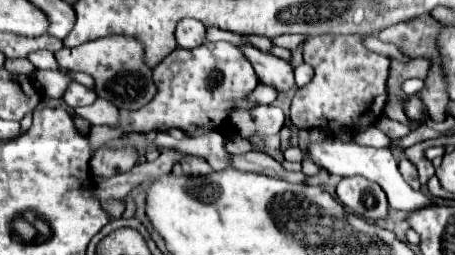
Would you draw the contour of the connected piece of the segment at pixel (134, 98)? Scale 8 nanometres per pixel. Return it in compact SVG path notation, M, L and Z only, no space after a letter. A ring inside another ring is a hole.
M109 35L103 39L83 43L73 49L63 47L55 53L55 57L63 69L83 71L91 75L95 81L97 97L111 101L117 109L137 111L139 107L147 105L157 93L153 81L153 69L145 63L145 49L139 39L133 39L129 35Z

